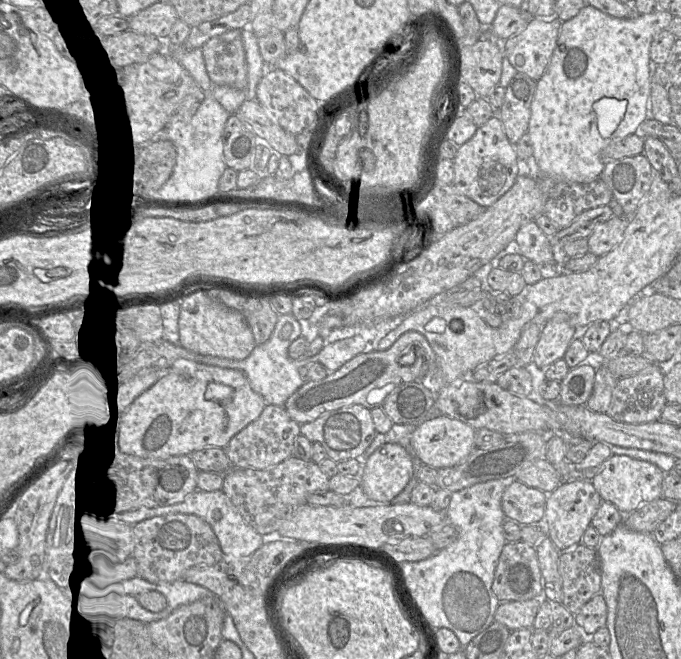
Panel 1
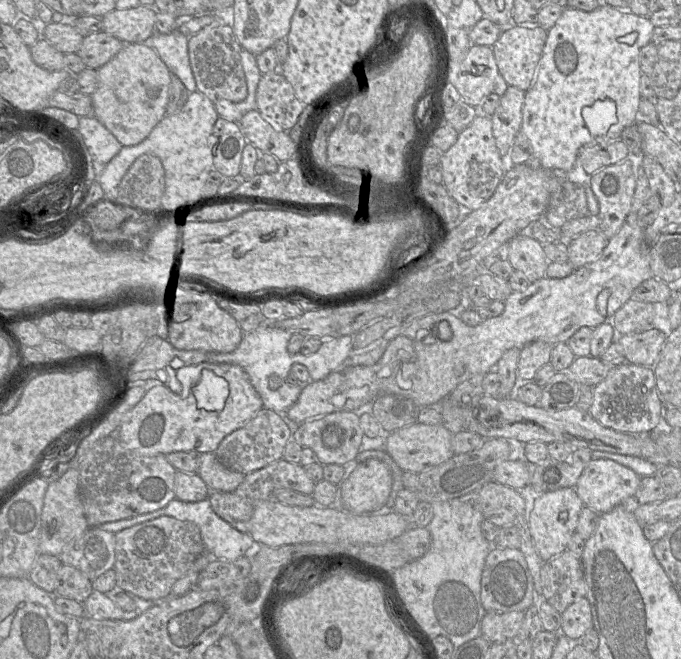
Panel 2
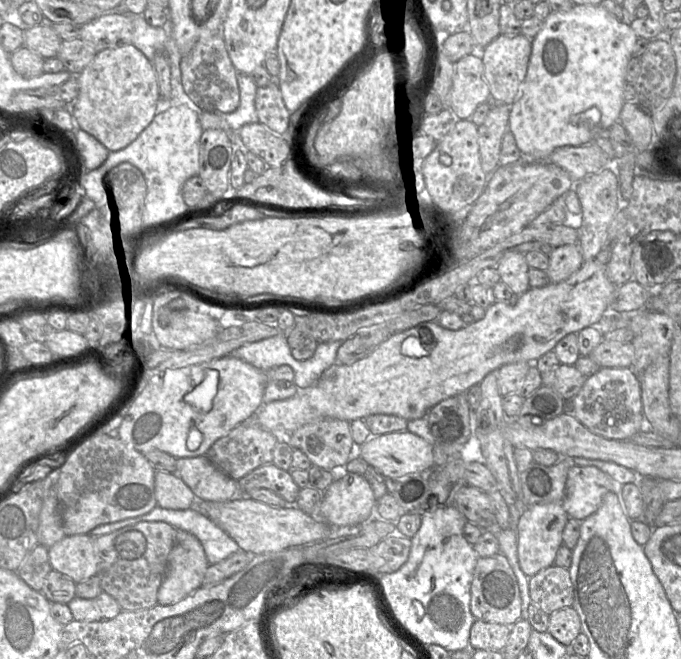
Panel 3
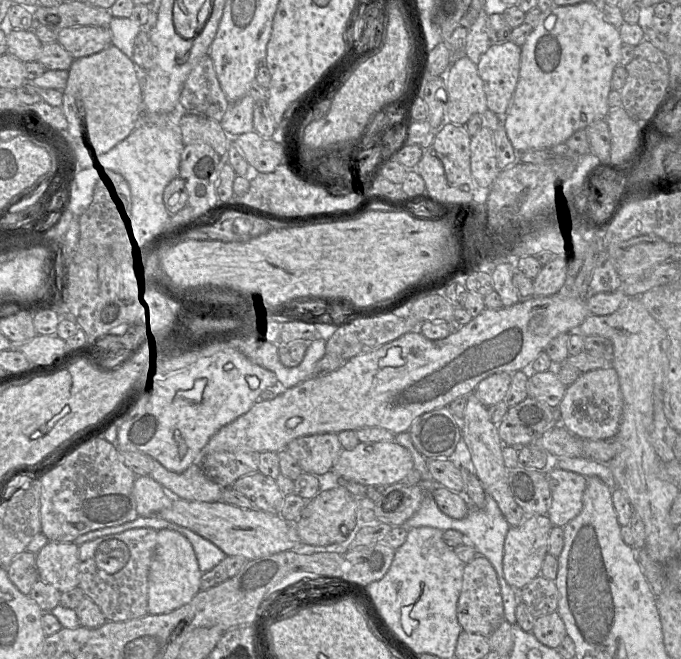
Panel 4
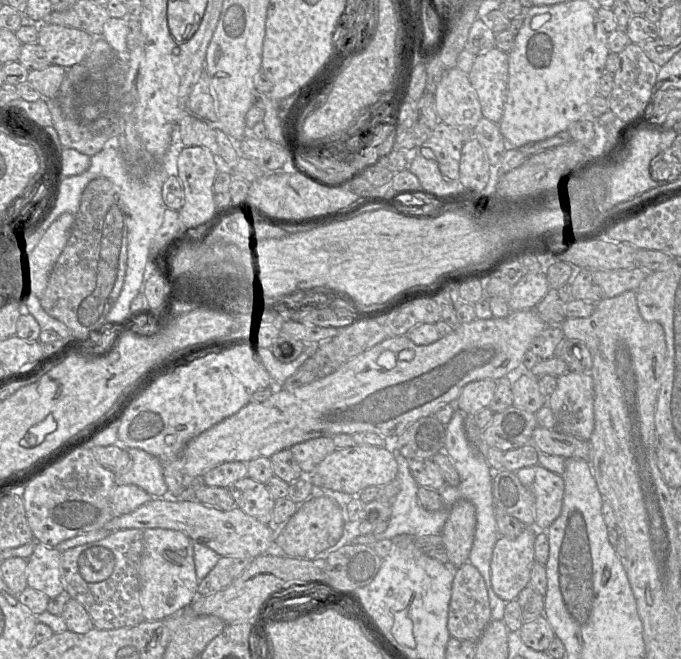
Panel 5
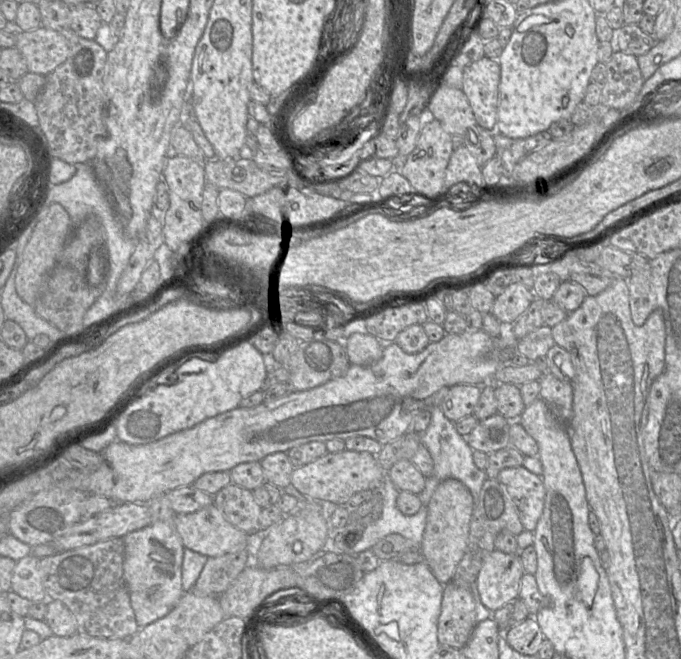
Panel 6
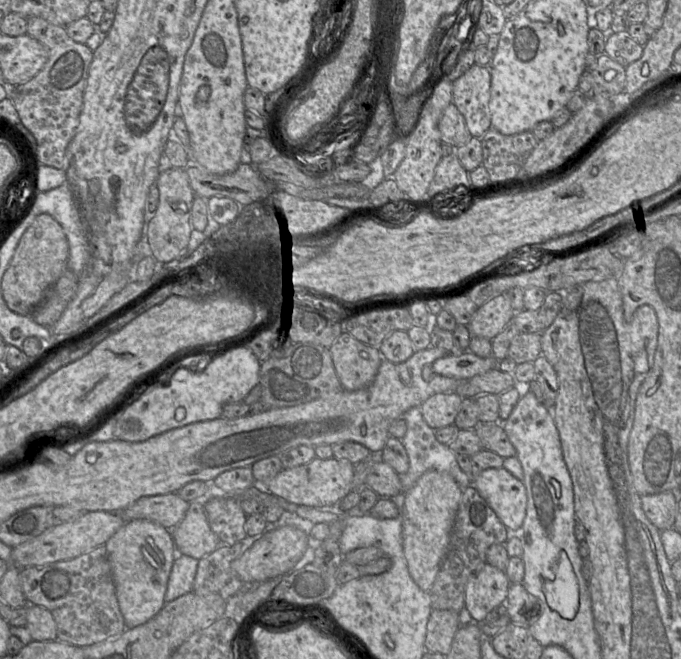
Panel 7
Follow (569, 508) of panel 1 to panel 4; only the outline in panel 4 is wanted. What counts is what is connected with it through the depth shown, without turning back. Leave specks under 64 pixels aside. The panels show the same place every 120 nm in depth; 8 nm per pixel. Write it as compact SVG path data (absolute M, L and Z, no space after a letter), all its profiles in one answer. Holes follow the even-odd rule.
M547 514L526 516L523 523L510 527L504 542L503 574L506 582L517 591L541 573L543 561L548 554L549 535L553 525Z

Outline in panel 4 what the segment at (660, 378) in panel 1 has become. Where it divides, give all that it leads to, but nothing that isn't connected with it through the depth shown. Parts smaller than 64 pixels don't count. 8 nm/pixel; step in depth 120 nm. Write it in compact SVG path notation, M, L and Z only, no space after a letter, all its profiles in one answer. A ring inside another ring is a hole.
M610 367L581 373L577 380L567 387L557 408L560 412L560 425L578 437L589 440L614 437L618 433L623 411L617 372Z

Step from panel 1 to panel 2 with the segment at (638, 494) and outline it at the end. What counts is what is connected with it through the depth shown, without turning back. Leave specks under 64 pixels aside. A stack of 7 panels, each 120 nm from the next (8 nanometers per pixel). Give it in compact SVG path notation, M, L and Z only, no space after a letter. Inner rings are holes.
M591 460L575 490L585 507L604 514L633 497L641 479L634 471L613 460Z

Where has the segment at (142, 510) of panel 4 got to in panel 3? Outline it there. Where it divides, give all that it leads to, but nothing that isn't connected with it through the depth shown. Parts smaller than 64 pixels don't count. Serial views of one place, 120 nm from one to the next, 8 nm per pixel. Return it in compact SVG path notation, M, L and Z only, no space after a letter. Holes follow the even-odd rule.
M156 471L155 496L157 506L186 510L195 505L196 497L192 490L174 473Z

